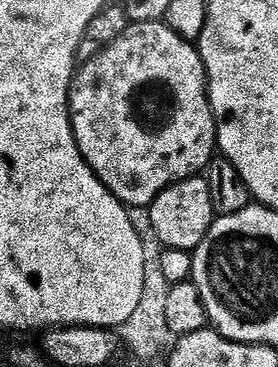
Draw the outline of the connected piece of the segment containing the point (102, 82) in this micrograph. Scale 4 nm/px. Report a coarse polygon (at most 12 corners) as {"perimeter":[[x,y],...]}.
{"perimeter":[[131,27],[78,69],[75,141],[130,207],[217,152],[198,47]]}

